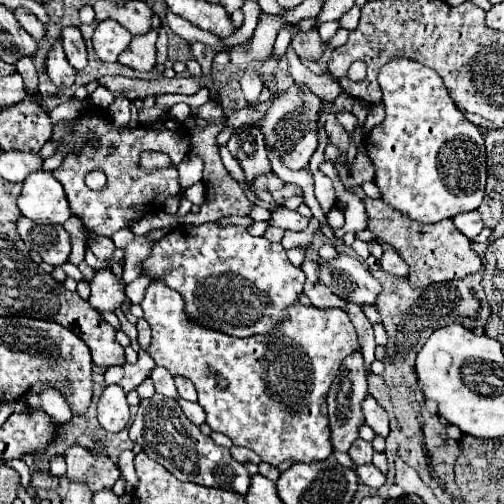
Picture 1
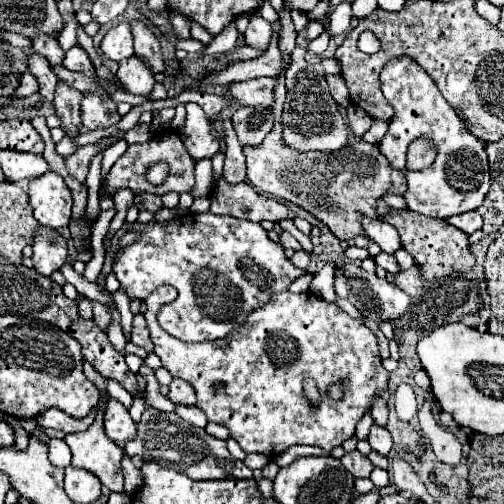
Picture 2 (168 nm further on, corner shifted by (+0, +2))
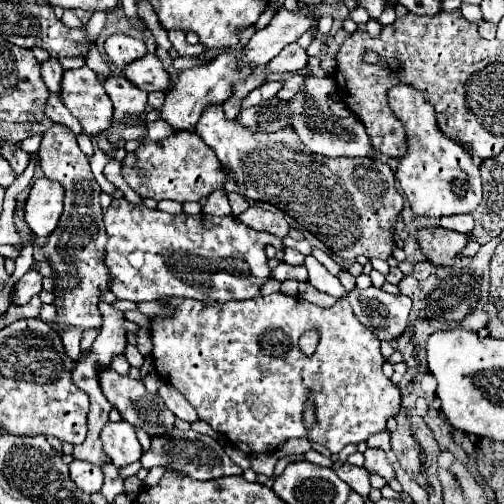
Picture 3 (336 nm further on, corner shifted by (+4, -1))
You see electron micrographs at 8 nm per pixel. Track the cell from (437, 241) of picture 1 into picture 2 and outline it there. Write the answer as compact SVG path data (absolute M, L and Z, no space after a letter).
M409 209L405 211L391 211L383 221L391 223L401 237L401 245L403 249L407 249L407 253L411 253L423 273L425 279L441 279L449 273L465 273L473 267L473 253L469 249L469 241L467 241L467 233L463 233L461 229L447 225L447 221L443 219L429 219L425 215L413 213Z

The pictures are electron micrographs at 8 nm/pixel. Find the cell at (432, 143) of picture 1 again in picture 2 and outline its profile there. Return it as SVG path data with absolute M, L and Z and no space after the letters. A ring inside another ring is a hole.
M397 57L387 61L381 71L381 89L385 99L395 109L395 117L389 121L389 131L379 143L379 151L387 157L391 167L407 177L407 193L403 195L407 207L415 213L447 219L451 215L475 211L489 191L489 165L483 143L469 133L465 123L459 121L451 105L441 97L435 81L409 57ZM429 137L437 147L437 159L423 171L405 169L405 153L413 139Z

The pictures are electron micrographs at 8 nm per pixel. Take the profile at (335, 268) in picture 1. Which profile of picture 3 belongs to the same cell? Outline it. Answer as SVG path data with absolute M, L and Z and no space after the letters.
M355 286L347 292L345 300L351 304L357 320L373 330L379 340L395 340L407 328L407 316L411 310L409 296L387 294L375 286L365 290Z

